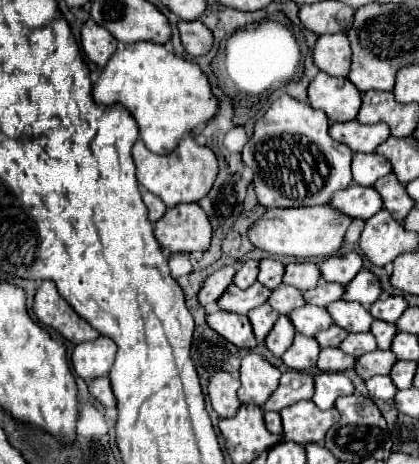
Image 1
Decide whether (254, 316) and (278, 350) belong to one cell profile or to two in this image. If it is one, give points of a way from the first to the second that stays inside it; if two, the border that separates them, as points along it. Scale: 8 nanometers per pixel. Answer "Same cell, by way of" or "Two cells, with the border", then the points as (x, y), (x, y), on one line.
Two cells, with the border (264, 343), (265, 339), (267, 338), (268, 332), (271, 329), (273, 329), (280, 315)

